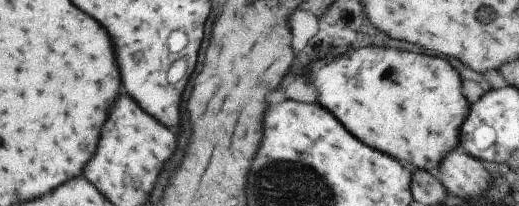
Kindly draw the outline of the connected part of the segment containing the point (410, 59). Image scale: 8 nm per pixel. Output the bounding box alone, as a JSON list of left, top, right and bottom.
[304,47,468,169]

